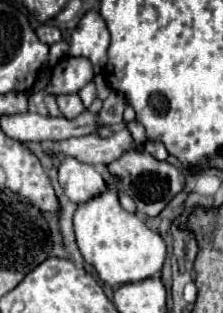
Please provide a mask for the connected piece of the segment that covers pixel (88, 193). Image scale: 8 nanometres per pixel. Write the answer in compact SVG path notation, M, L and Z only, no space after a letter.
M73 156L63 158L63 162L59 164L59 184L63 186L67 198L75 204L87 202L89 198L105 190L101 172L91 164L73 160Z

